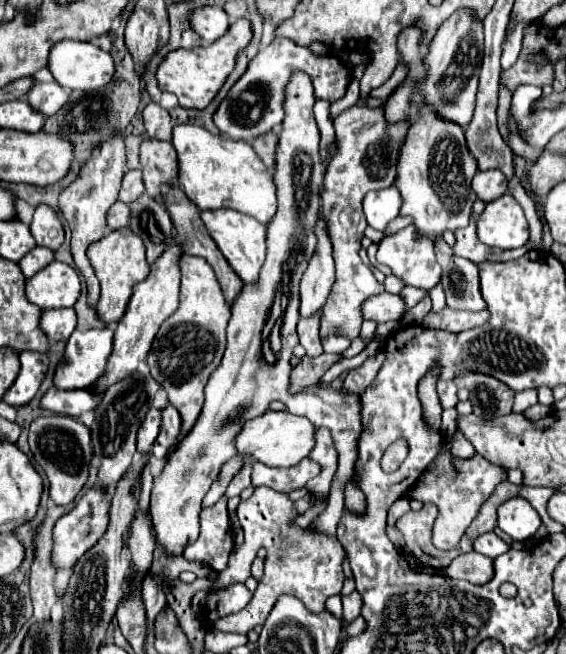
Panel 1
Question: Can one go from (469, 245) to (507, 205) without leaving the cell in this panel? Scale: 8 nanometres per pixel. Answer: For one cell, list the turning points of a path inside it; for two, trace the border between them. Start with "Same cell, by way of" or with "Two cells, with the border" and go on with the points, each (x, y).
Two cells, with the border (475, 218), (477, 225), (477, 236), (483, 244), (486, 244), (487, 246), (492, 246), (494, 247), (494, 249), (501, 250), (512, 250), (526, 246)

